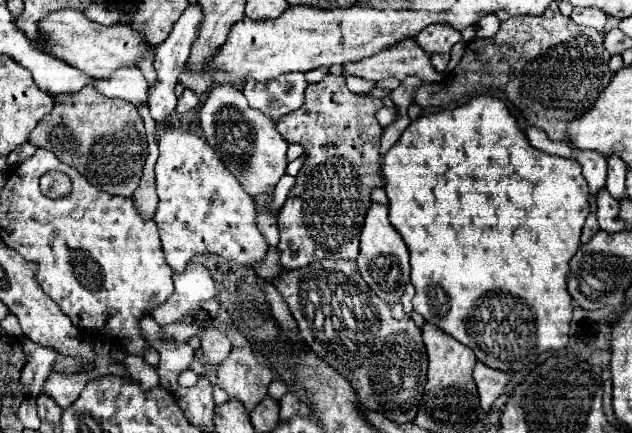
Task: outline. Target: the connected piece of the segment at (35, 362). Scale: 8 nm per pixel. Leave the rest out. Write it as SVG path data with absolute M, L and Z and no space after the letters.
M31 339L23 341L23 351L29 359L27 359L27 365L21 373L21 383L29 389L31 395L37 395L41 391L43 381L51 373L51 365L53 365L55 357L59 357L59 353L47 351L45 347L31 343Z

